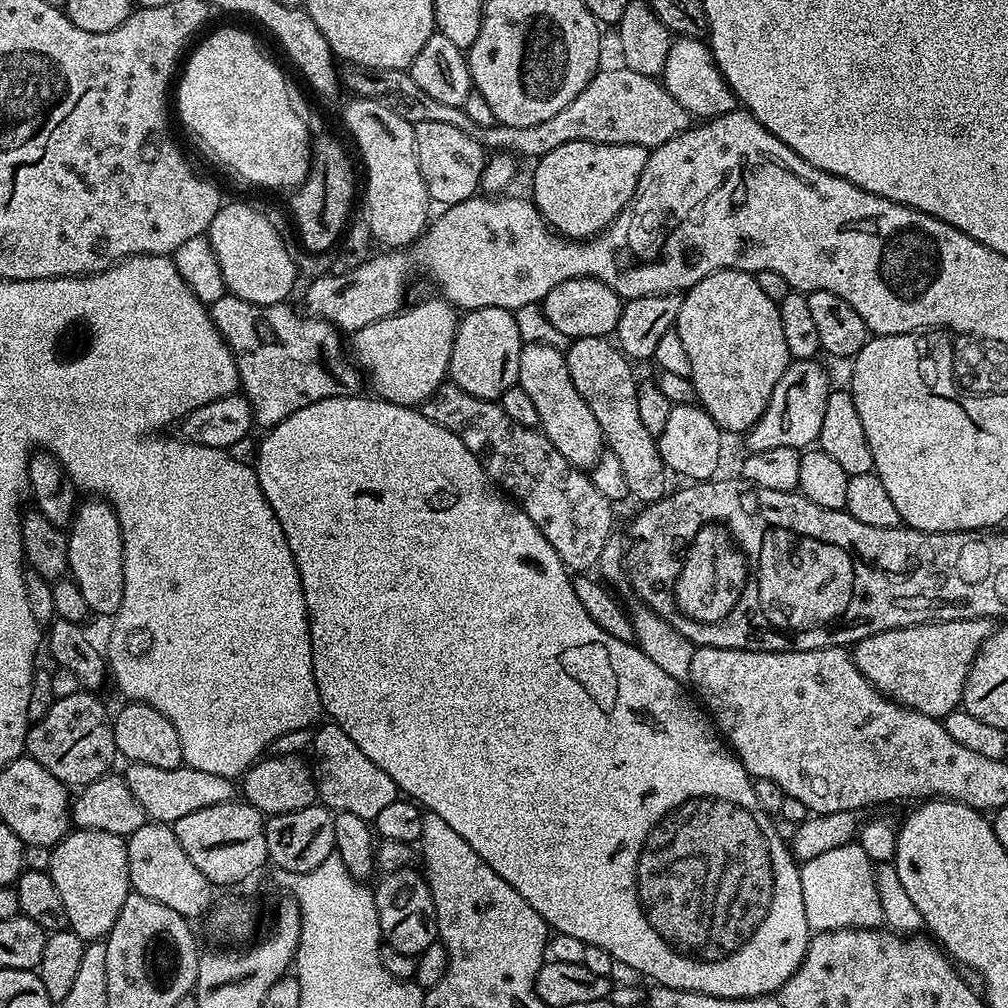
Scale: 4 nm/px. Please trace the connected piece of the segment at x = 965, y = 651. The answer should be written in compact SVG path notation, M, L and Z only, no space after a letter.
M988 618L945 620L935 624L911 624L908 628L891 628L860 640L851 649L850 655L860 673L889 700L895 700L903 708L913 708L927 716L943 718L961 707L970 666L978 650L983 646L985 638L992 635L993 631L993 621Z

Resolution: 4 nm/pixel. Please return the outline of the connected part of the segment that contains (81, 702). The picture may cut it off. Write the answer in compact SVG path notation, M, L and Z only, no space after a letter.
M81 690L53 699L50 710L46 710L46 718L35 721L24 738L27 755L69 786L83 786L109 775L111 768L108 767L118 760L113 717L110 712L108 716L103 702L96 696L99 695Z

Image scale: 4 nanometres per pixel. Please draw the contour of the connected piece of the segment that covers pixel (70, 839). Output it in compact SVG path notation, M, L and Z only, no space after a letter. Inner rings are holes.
M94 830L69 831L52 848L47 871L58 890L58 898L62 898L62 906L66 906L70 931L86 942L103 941L114 926L118 910L122 910L132 887L125 837Z

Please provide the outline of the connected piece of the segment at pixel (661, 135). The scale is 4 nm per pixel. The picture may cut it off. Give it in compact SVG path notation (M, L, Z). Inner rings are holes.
M350 63L343 67L339 69L338 79L345 89L352 91L353 97L379 102L386 106L386 110L394 110L398 118L406 118L406 122L413 126L418 122L443 122L454 126L462 130L462 134L470 134L470 138L474 138L474 142L481 144L485 150L507 152L520 158L545 156L550 154L550 150L558 150L558 146L566 146L566 142L633 144L651 150L685 132L694 120L682 102L674 99L657 77L638 74L623 66L597 71L582 94L578 94L570 106L562 106L554 118L546 118L546 122L538 122L538 126L517 128L497 123L485 128L478 126L464 108L446 106L426 94L426 90L420 89L418 82L414 82L411 71L403 68L360 68Z

